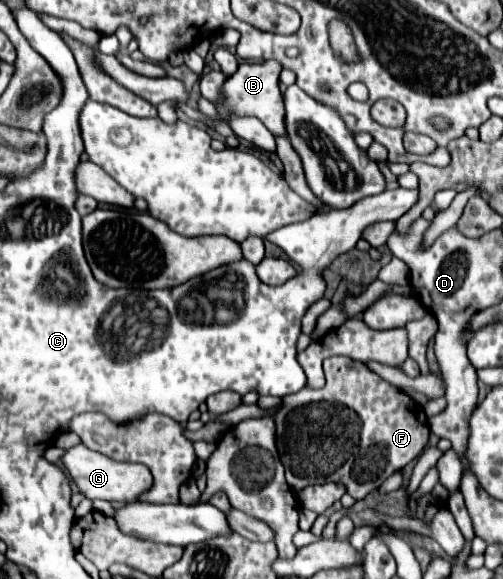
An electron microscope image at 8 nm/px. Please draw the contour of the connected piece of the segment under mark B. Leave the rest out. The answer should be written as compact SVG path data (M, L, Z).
M242 62L238 66L238 70L228 76L228 80L224 82L224 96L226 96L226 104L222 108L218 108L218 114L222 120L226 120L226 112L232 108L238 116L256 116L272 134L286 134L284 132L284 102L282 102L282 94L280 94L280 86L278 86L278 68L268 68L268 62L262 64L250 64L250 62Z

